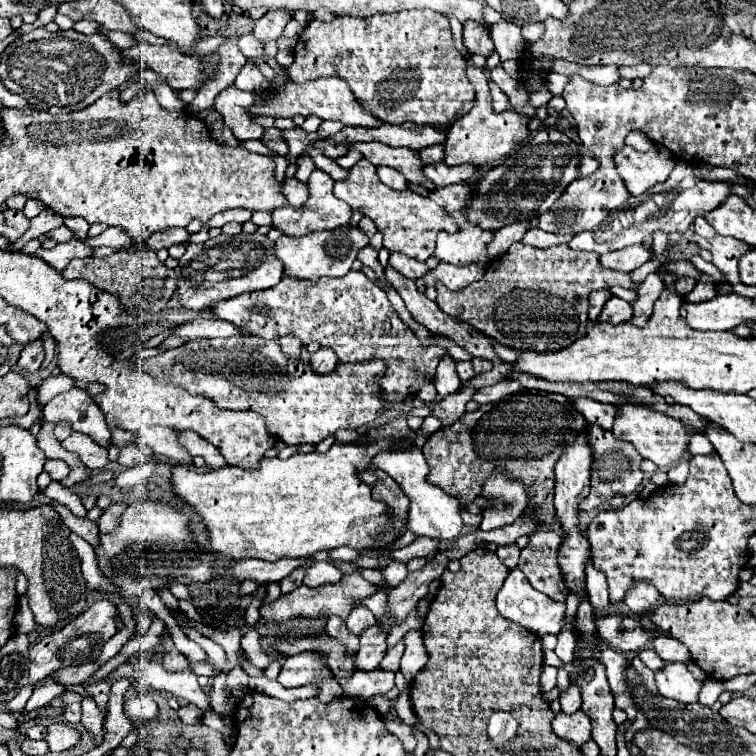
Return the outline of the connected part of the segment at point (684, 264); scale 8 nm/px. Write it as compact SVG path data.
M678 261L678 263L668 263L668 271L674 273L674 275L690 275L694 279L702 279L704 273L696 271L696 267L690 263L690 261Z

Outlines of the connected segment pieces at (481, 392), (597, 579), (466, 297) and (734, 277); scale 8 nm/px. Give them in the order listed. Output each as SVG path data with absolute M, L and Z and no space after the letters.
M508 379L508 381L500 381L492 387L482 387L474 393L472 401L476 401L478 405L484 405L484 403L494 403L494 401L502 401L506 399L508 395L516 393L516 391L522 391L522 385L514 379Z
M592 561L586 567L586 589L588 589L588 597L590 603L596 611L604 613L610 607L608 601L608 587L606 587L606 577L602 577L602 573L598 569L594 569Z
M514 243L506 251L506 255L492 261L492 265L486 269L484 279L478 283L468 285L460 291L448 291L438 285L438 307L448 313L450 317L470 323L480 333L496 339L498 343L512 347L512 349L534 349L534 351L558 351L570 341L576 341L586 333L588 323L588 293L620 285L624 289L632 289L634 281L626 273L614 273L608 269L602 269L598 265L598 253L588 251L570 251L566 245L550 247L550 249L538 249L524 243Z
M696 235L696 243L702 249L708 249L712 253L712 263L726 275L726 281L732 285L738 285L738 261L740 257L750 249L744 241L738 241L734 237L714 237L712 241L702 241L702 237Z

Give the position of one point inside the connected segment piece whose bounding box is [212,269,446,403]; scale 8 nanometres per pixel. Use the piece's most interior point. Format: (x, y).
(351, 315)

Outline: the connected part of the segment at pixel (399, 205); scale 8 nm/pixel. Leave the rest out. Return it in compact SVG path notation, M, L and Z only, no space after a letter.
M360 159L354 167L348 169L348 177L334 183L334 195L344 199L352 209L360 209L366 217L370 217L376 229L384 235L384 247L392 253L404 253L416 261L426 261L436 245L438 231L458 233L458 225L450 213L446 213L438 203L428 197L422 197L410 189L394 191L384 185L376 173L376 167Z

